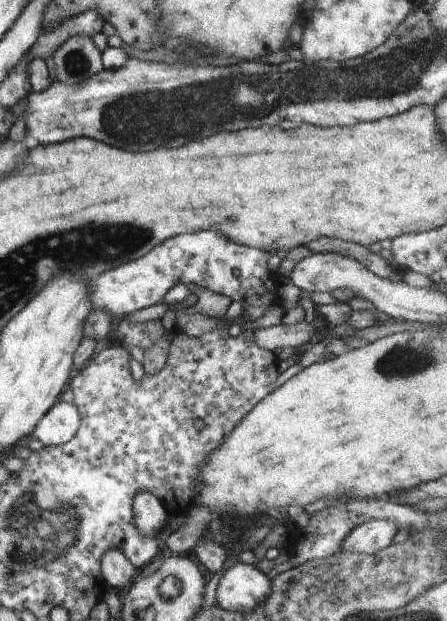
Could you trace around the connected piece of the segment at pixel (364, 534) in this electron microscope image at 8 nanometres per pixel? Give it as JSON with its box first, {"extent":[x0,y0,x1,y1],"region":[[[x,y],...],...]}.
{"extent":[340,519,398,555],"region":[[[369,519],[348,533],[340,545],[340,553],[374,555],[392,545],[398,531],[393,521]]]}

